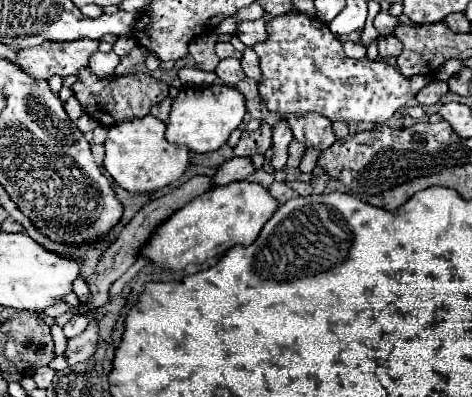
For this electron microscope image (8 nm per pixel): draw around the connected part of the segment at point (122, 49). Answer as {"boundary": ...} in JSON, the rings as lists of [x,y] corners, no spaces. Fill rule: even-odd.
{"boundary":[[[125,35],[125,37],[119,37],[117,39],[117,43],[115,43],[115,53],[119,55],[119,57],[125,57],[125,55],[129,55],[129,51],[135,47],[135,37],[133,35]]]}

